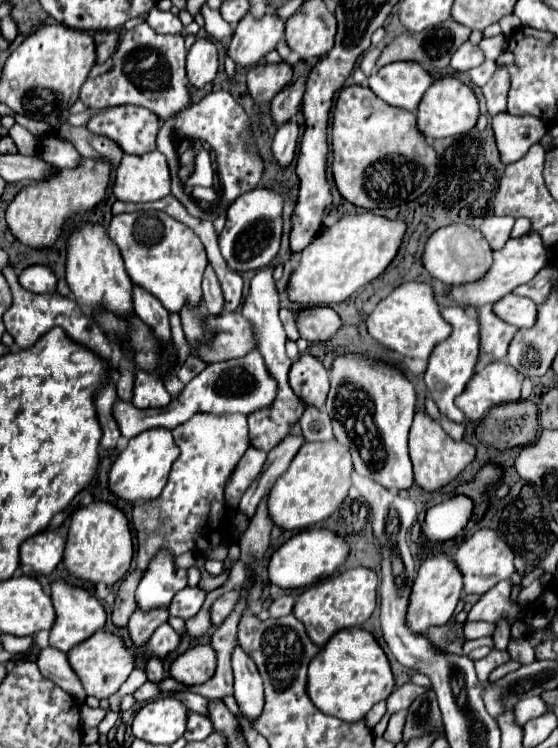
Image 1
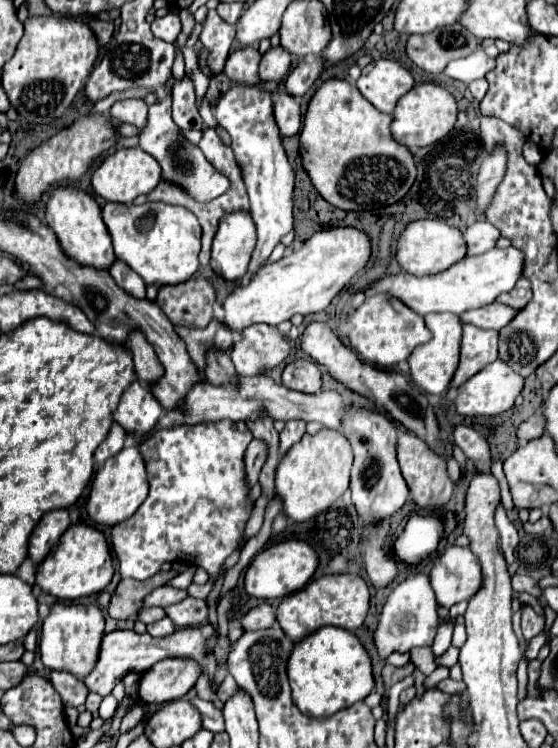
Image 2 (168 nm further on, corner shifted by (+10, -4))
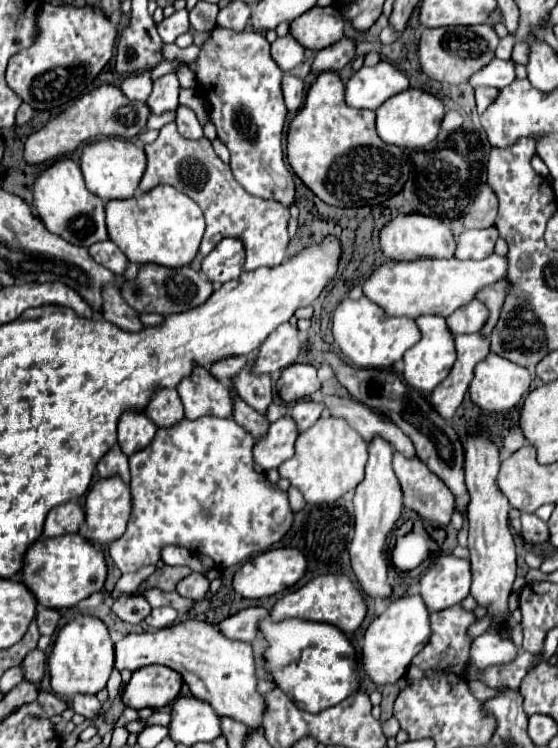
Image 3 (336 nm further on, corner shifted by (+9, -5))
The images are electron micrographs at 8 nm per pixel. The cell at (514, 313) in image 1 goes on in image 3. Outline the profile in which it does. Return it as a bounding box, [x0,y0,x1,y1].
[446,301,488,333]

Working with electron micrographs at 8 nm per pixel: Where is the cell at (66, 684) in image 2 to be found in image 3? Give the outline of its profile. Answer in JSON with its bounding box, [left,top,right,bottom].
[72,695,100,719]

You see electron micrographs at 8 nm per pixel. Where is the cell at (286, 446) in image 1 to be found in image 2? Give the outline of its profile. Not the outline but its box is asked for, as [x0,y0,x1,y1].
[279,422,305,456]

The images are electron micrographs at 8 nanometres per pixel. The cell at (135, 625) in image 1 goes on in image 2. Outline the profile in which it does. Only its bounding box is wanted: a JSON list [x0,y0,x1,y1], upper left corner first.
[141,586,187,608]

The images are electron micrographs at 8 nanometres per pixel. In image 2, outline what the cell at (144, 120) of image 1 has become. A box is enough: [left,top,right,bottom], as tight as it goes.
[111,100,147,134]

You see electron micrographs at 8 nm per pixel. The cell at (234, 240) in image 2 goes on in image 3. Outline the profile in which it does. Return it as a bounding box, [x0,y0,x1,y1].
[202,239,244,283]

